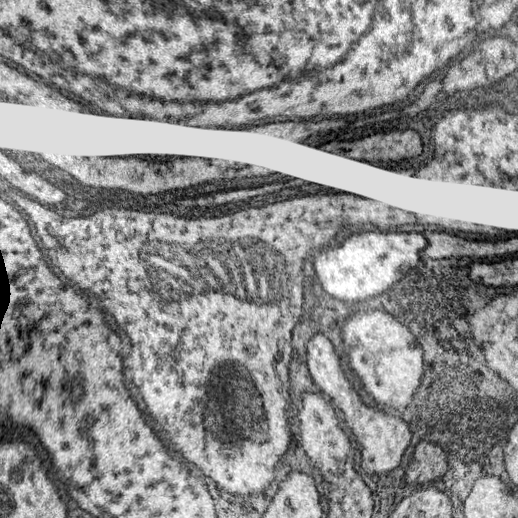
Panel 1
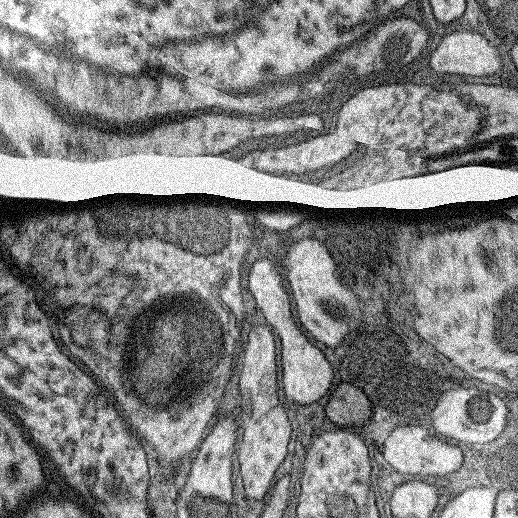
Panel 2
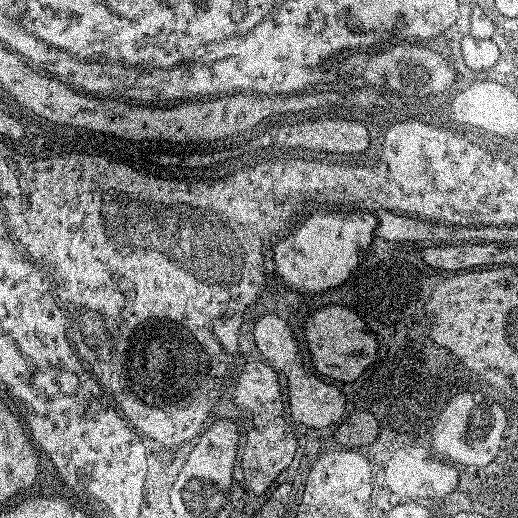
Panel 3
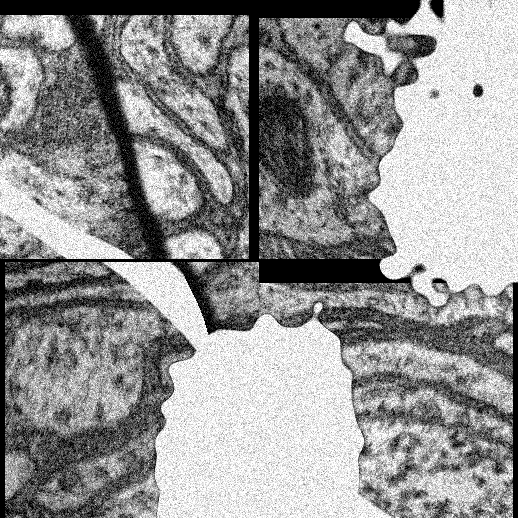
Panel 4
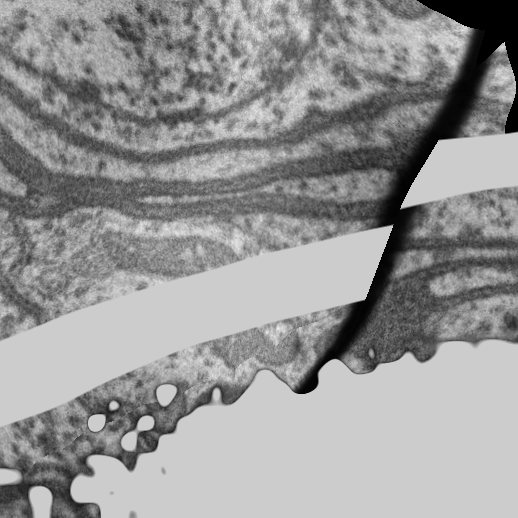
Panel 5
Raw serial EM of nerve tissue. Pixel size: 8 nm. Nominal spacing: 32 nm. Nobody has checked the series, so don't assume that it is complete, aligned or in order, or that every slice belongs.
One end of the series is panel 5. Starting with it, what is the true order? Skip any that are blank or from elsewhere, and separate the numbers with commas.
5, 2, 3, 4, 1

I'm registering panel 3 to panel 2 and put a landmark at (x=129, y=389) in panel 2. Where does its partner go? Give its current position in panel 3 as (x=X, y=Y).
(x=126, y=393)

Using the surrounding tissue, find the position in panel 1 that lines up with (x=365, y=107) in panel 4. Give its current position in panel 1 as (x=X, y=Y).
(x=129, y=435)

